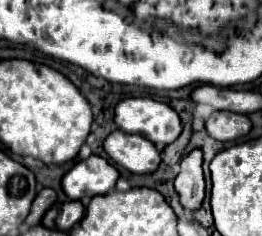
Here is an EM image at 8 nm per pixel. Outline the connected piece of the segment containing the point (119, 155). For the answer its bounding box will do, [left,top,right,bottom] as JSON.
[104,129,160,173]

